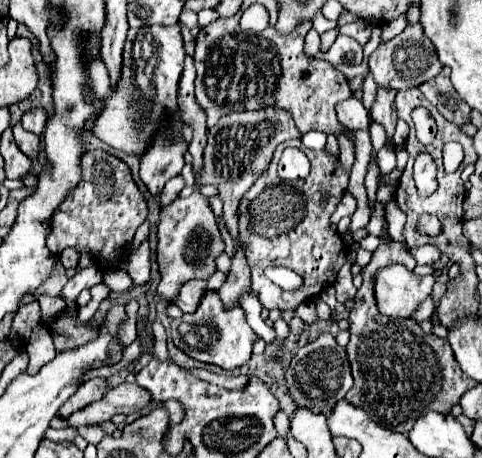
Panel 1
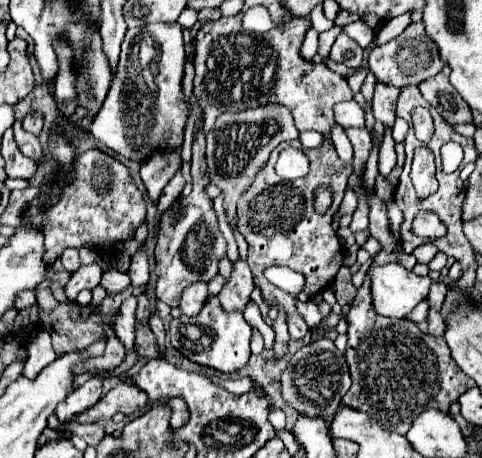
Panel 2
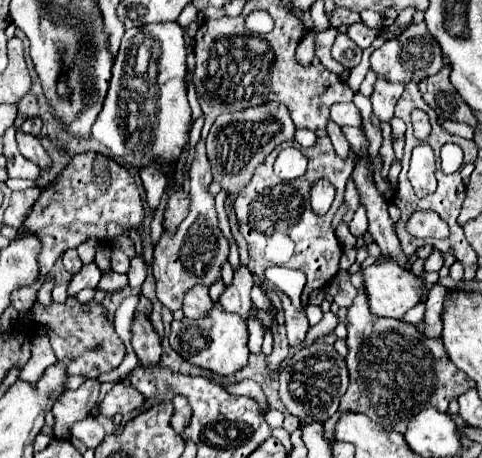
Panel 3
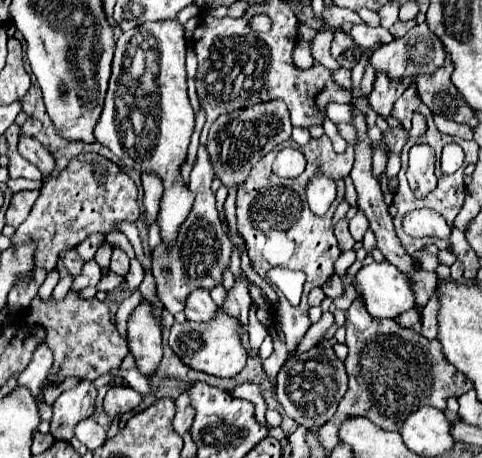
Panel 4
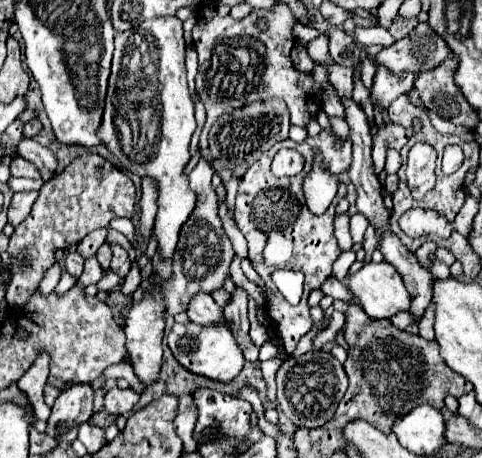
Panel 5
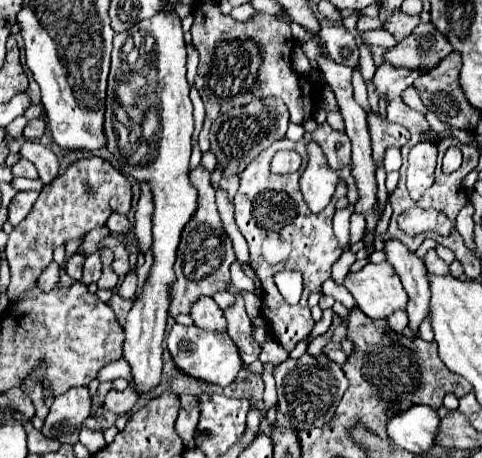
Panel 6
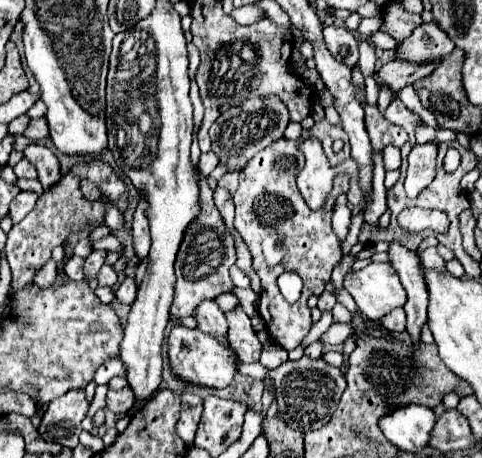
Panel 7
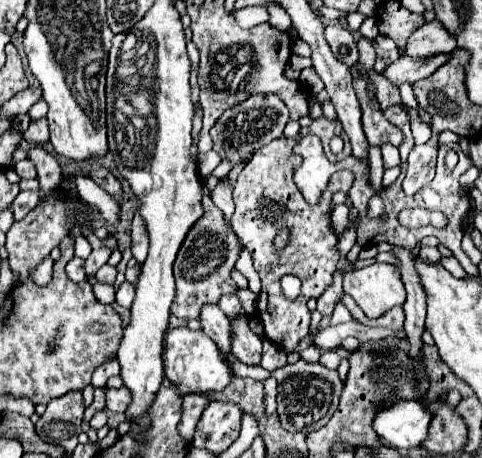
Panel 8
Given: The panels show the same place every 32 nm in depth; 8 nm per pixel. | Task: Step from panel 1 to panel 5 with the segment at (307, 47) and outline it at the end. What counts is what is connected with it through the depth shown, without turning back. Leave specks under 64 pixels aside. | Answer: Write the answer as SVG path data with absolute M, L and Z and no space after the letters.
M298 44L291 52L292 63L297 70L302 72L311 71L314 67L314 61L307 53L305 45Z

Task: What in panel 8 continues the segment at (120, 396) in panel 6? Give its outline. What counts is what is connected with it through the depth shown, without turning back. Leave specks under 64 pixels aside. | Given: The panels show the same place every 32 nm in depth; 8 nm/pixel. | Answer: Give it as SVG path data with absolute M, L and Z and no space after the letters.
M124 386L120 390L112 390L106 394L106 404L112 412L126 412L130 400L132 400L132 394Z

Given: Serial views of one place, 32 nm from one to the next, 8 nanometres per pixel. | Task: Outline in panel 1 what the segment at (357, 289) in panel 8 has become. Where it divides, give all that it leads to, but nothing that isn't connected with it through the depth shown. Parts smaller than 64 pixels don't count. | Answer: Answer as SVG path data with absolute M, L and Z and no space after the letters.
M392 264L376 274L378 310L392 318L410 318L432 294L434 276L416 276L404 264Z

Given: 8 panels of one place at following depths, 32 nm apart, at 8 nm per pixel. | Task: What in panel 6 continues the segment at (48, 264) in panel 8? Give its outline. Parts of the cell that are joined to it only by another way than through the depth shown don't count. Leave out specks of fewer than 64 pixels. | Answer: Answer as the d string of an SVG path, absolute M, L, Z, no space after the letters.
M52 262L42 272L42 276L38 278L38 288L44 290L44 292L48 292L48 290L52 290L58 284L58 280L60 280L60 266L58 266L58 262Z

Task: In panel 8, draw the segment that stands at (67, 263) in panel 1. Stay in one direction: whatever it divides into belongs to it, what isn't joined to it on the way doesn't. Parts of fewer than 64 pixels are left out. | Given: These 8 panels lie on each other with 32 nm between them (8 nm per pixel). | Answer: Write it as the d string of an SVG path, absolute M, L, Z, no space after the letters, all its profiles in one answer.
M74 256L74 258L66 264L66 274L68 274L68 278L74 280L74 282L84 280L84 278L86 278L86 274L84 274L84 260Z

